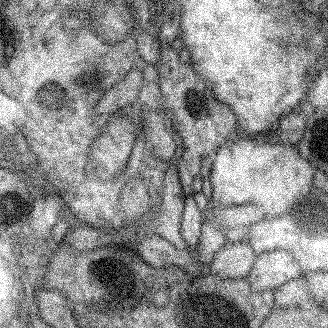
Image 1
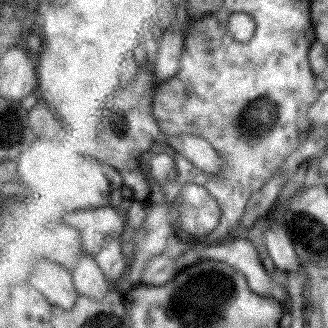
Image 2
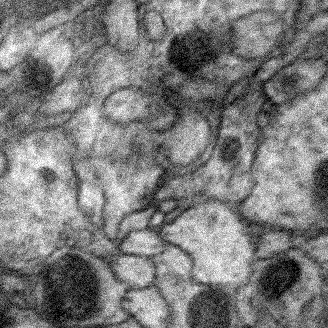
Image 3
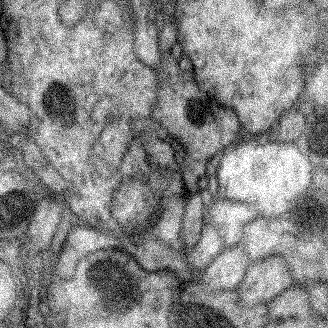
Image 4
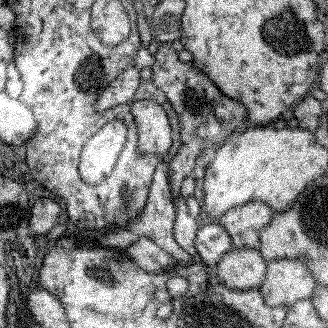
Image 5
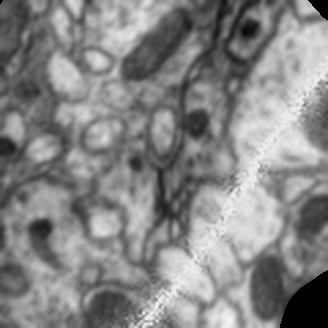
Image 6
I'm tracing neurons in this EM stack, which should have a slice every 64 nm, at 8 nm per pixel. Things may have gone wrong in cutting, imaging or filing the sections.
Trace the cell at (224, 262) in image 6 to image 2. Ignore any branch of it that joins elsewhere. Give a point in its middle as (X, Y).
(96, 227)

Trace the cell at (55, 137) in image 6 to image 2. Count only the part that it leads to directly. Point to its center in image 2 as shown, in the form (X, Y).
(278, 244)

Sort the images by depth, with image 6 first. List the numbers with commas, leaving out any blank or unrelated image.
6, 3, 5, 1, 4, 2

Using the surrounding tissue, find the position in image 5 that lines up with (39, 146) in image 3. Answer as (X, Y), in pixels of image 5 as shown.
(65, 256)

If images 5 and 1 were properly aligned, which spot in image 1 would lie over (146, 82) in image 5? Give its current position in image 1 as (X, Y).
(150, 82)

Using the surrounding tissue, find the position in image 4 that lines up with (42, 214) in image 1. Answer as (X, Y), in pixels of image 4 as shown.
(48, 213)

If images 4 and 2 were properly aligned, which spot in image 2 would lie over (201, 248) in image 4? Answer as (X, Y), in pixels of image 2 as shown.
(114, 256)

